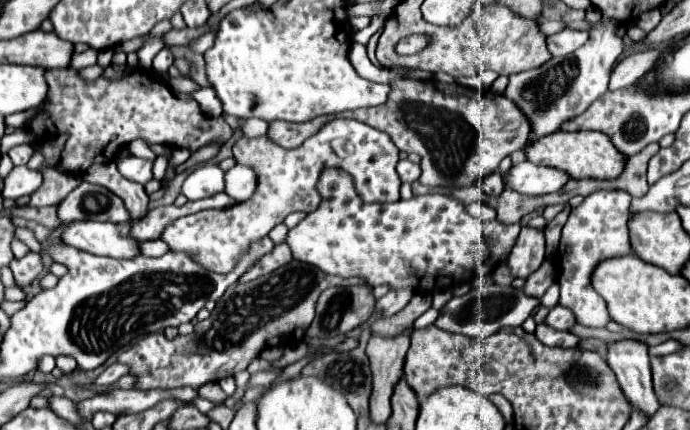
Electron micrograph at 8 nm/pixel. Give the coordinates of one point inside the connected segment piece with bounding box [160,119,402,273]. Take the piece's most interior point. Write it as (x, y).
(287, 178)

